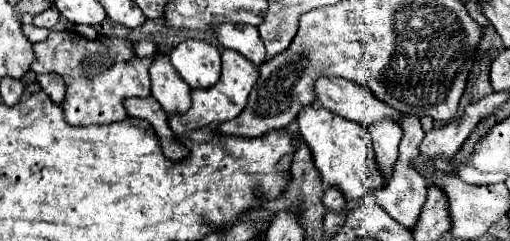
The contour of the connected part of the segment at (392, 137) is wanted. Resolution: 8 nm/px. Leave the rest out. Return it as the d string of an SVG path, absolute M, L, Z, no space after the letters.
M382 120L368 126L368 132L372 136L376 162L390 179L390 170L398 158L398 144L402 138L402 130L394 120Z

